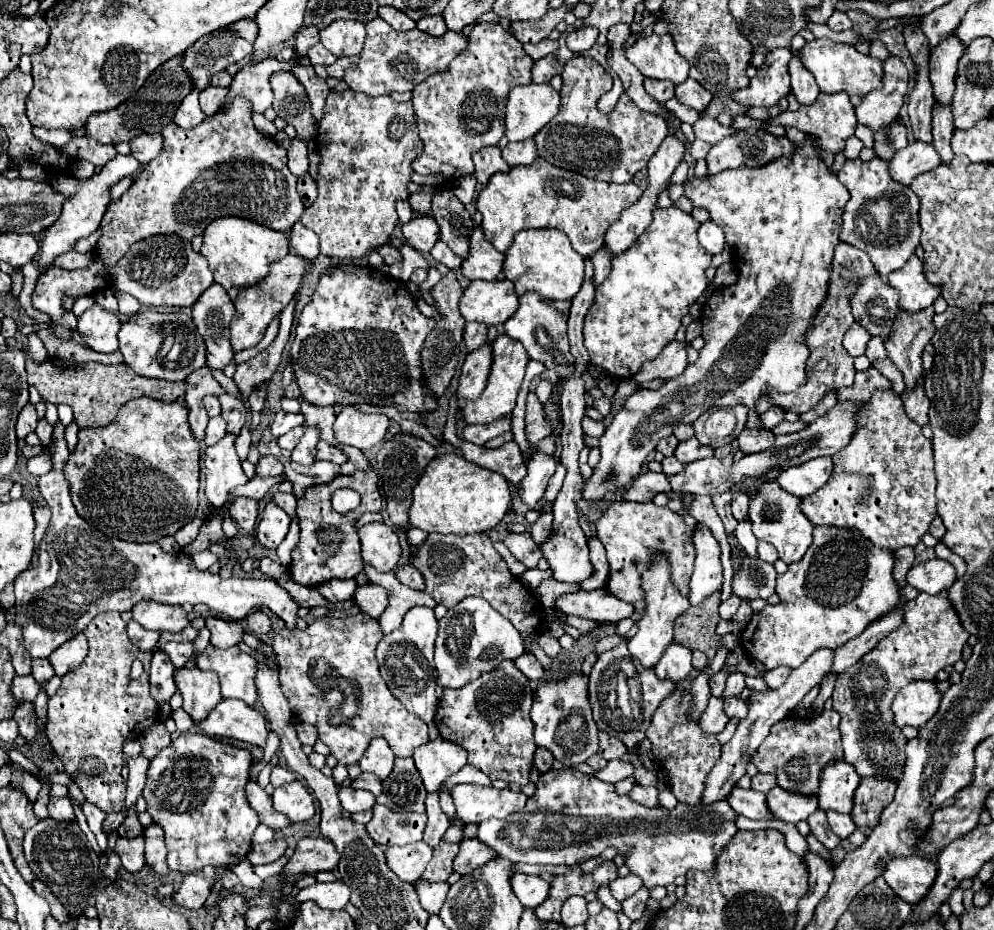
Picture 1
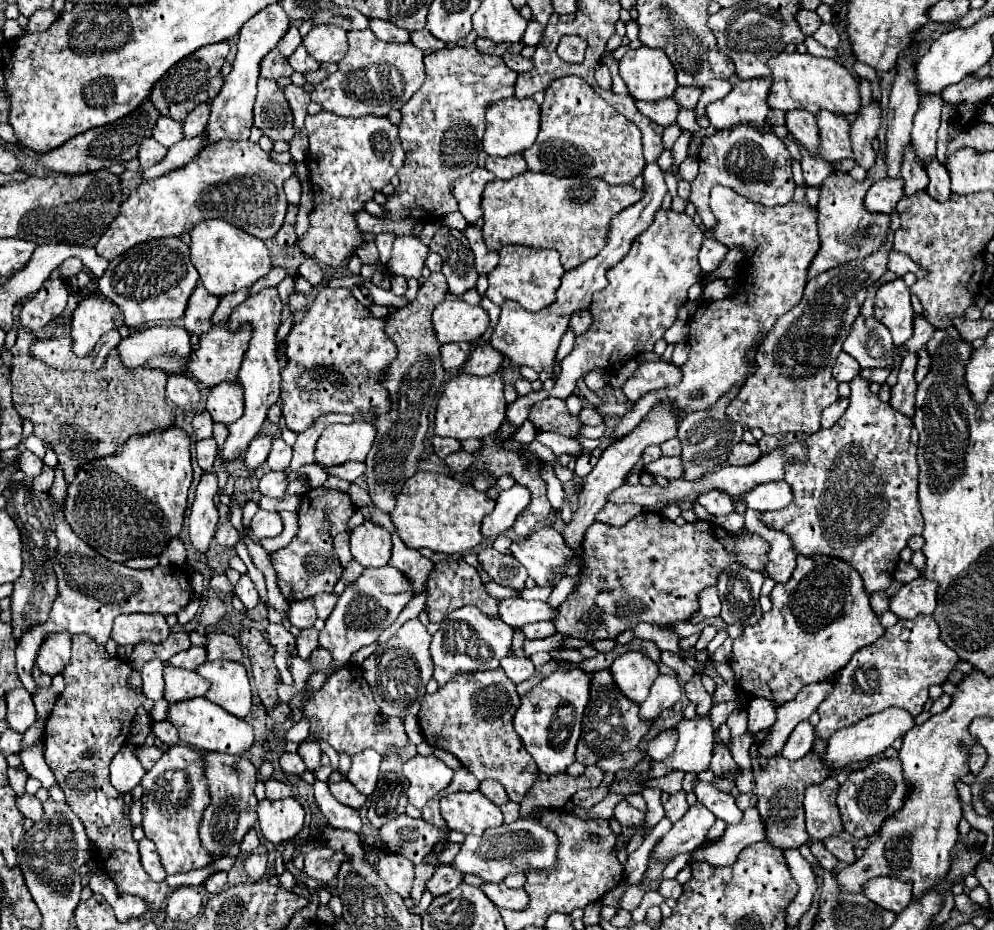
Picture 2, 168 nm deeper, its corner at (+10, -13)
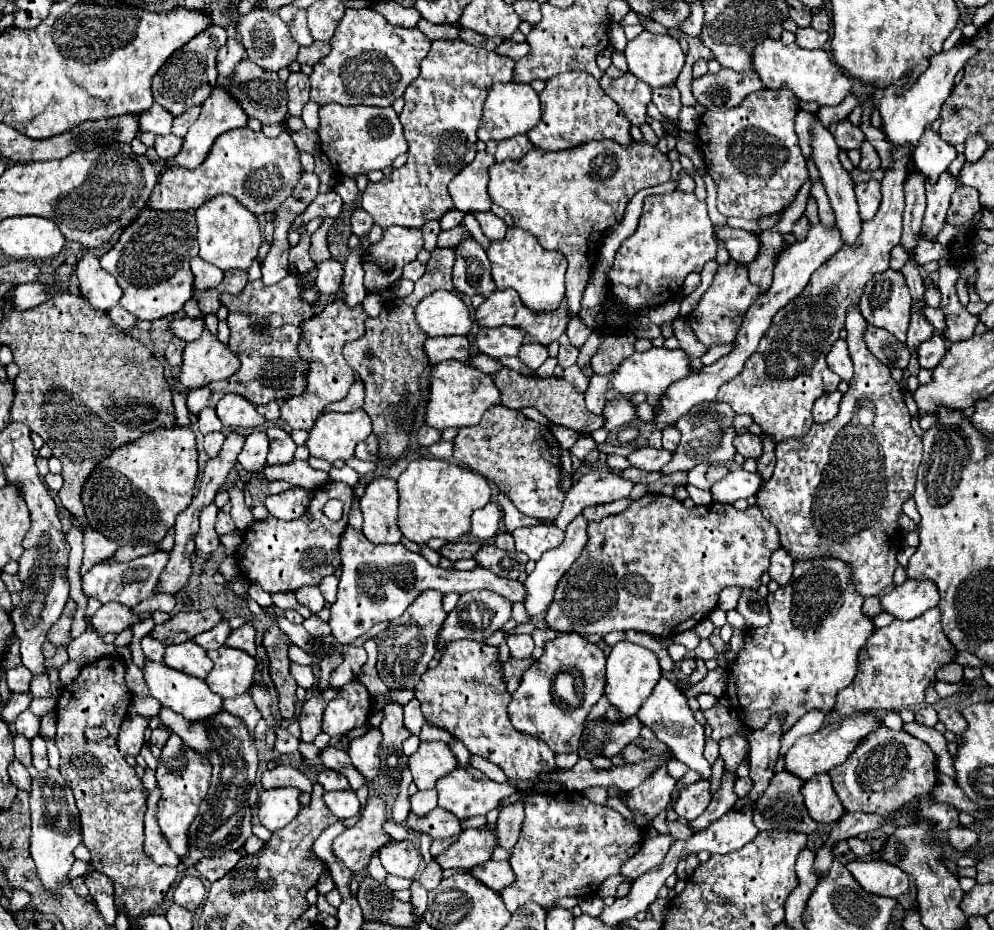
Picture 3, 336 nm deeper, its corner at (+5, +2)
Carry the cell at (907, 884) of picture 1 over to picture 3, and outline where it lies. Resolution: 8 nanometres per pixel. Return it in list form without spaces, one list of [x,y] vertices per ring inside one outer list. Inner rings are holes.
[[[850,861],[846,869],[868,893],[882,897],[900,897],[908,891],[908,875],[886,861]]]

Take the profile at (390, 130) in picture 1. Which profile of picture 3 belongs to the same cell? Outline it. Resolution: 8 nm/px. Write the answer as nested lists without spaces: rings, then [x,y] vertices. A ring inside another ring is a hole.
[[[330,103],[320,107],[320,149],[330,159],[336,173],[356,177],[372,169],[386,169],[392,161],[408,151],[402,125],[392,107],[344,107]]]

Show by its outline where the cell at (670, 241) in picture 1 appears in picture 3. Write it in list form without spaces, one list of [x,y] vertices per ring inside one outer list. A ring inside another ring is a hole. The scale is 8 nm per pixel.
[[[678,189],[668,195],[646,197],[638,229],[620,245],[612,271],[608,273],[612,299],[607,299],[603,307],[609,330],[620,333],[629,330],[627,325],[631,320],[623,320],[623,311],[666,303],[680,291],[688,273],[700,273],[714,257],[714,225],[704,201],[696,199],[694,193],[682,193]]]

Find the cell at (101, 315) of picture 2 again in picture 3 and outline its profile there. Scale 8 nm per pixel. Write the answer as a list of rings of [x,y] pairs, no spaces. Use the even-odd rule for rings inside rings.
[[[86,253],[80,257],[80,261],[76,263],[76,277],[80,281],[82,297],[86,297],[96,309],[108,311],[122,297],[122,289],[118,287],[114,277],[100,267],[94,253]]]

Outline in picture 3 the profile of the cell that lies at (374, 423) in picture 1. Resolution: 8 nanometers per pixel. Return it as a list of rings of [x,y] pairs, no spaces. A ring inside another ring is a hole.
[[[364,409],[350,413],[322,413],[314,427],[306,447],[312,457],[336,461],[352,459],[354,447],[372,433],[370,417]]]

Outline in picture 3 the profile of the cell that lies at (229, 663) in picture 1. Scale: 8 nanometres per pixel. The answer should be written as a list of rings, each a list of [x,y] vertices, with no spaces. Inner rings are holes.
[[[220,647],[216,651],[208,651],[214,667],[204,679],[206,685],[218,693],[220,697],[236,697],[250,689],[256,659],[248,653],[232,647]]]

